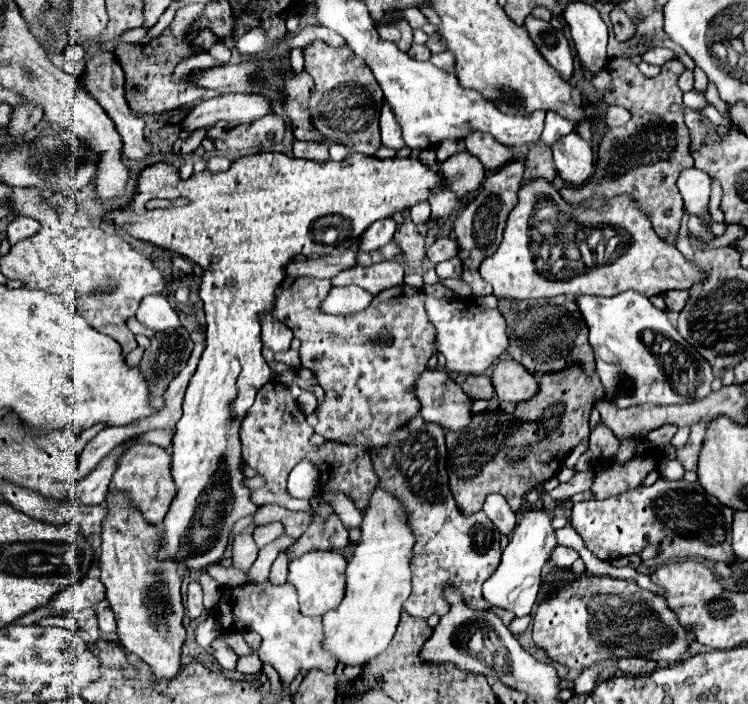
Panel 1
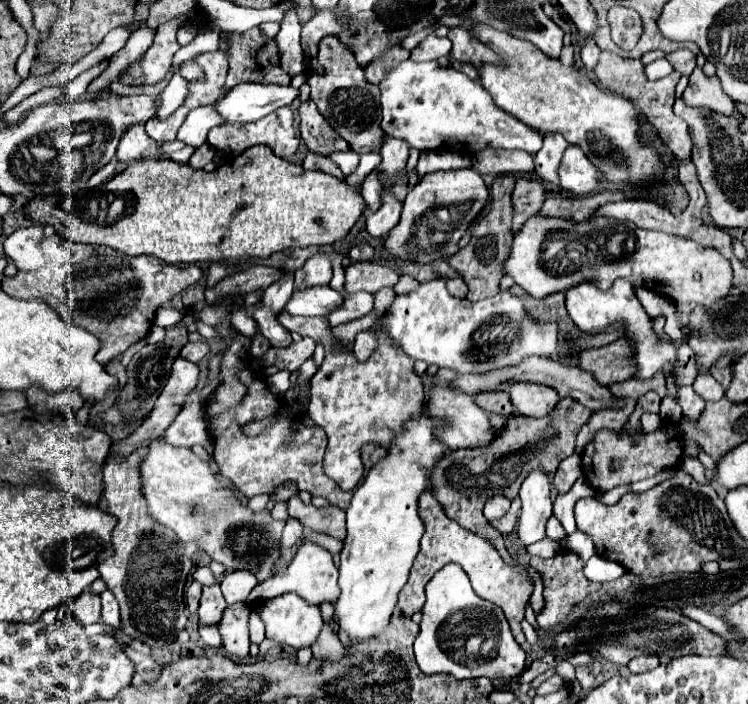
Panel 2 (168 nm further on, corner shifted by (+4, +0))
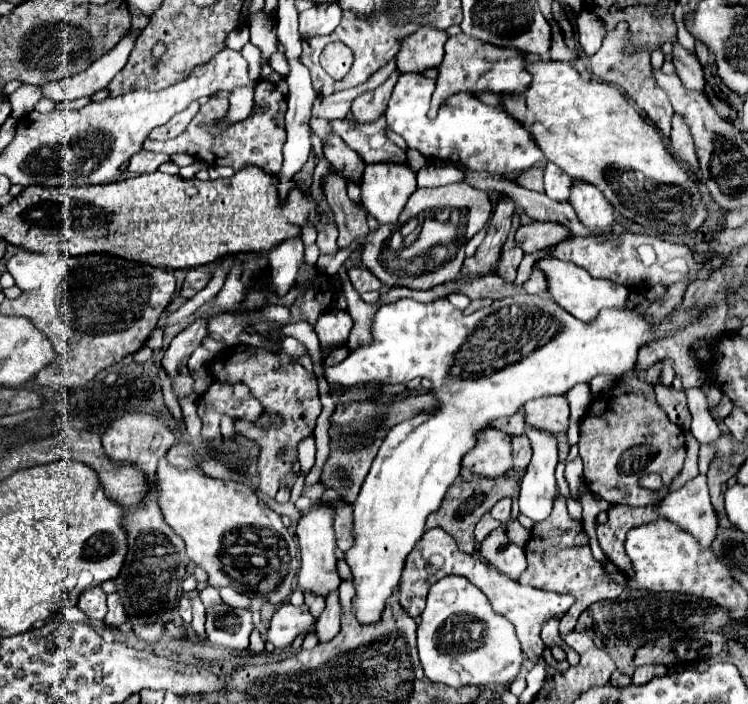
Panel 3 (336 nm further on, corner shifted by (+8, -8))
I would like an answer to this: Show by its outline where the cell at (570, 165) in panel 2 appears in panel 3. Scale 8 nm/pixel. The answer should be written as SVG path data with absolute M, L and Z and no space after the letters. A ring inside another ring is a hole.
M573 180L571 196L569 196L571 206L575 208L579 220L595 234L609 234L615 228L615 214L613 206L605 200L605 196L593 188L593 184L585 184L583 180Z

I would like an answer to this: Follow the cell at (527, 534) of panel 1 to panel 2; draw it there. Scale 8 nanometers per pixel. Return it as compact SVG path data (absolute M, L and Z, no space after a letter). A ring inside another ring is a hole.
M533 468L521 484L521 518L517 524L521 546L545 538L545 522L551 516L551 482L541 468Z

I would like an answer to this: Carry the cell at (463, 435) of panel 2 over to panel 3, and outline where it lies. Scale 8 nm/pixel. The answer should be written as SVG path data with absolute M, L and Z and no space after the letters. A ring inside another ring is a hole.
M485 428L485 432L477 432L477 444L463 456L461 466L471 474L493 478L505 476L509 470L513 470L511 438L497 428Z

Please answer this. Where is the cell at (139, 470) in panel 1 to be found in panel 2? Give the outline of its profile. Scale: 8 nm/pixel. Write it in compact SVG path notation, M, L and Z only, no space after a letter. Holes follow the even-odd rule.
M153 440L149 444L149 454L141 464L141 478L143 494L149 504L149 514L159 524L175 530L175 534L183 542L195 542L205 554L211 556L211 560L223 564L227 570L249 570L251 574L255 574L257 582L265 582L273 576L271 570L281 558L281 532L285 522L275 520L267 508L251 512L247 504L243 504L243 500L239 498L237 488L223 484L213 468L197 454L193 454L191 448L175 448L167 442Z

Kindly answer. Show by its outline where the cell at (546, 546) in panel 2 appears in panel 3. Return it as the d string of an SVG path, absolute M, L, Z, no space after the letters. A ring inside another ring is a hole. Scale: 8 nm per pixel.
M503 526L493 530L493 534L489 534L489 538L479 544L479 554L483 560L513 580L519 578L519 574L527 568L525 550L507 538Z

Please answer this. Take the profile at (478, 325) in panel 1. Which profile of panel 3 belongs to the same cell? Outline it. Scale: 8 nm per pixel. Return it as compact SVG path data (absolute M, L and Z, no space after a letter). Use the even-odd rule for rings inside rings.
M517 294L517 296L509 296L509 298L501 298L501 300L495 300L491 306L487 308L481 308L473 314L463 314L461 310L457 310L447 298L439 298L439 300L433 300L433 302L417 302L413 298L399 298L395 302L389 302L389 304L383 304L375 316L373 316L373 324L371 324L371 342L369 344L363 344L363 346L357 346L355 350L349 352L349 356L341 362L341 364L335 364L335 366L329 366L325 368L325 378L329 384L343 384L343 386L353 386L353 384L361 384L361 382L369 382L369 380L379 380L379 382L387 382L389 385L403 384L411 381L416 377L429 378L433 382L433 392L437 394L439 398L439 404L441 408L435 412L435 414L419 414L419 416L413 416L405 422L399 422L395 424L393 428L389 428L373 464L371 464L371 470L369 474L365 476L365 482L361 486L361 492L357 496L357 500L353 502L353 546L345 552L345 562L349 564L351 568L351 580L353 580L353 586L355 586L355 596L351 600L353 604L353 610L355 610L355 618L359 620L359 624L367 626L367 624L375 624L379 618L381 618L381 612L385 610L385 604L387 600L391 598L393 594L393 588L397 588L399 580L401 580L401 572L403 572L403 566L405 566L405 558L409 556L409 552L415 548L415 544L421 540L421 536L425 534L425 520L431 512L437 512L437 508L441 506L441 500L447 492L447 488L459 478L459 468L461 468L461 458L467 450L471 450L475 446L475 432L477 430L483 430L489 426L491 420L495 418L501 418L501 416L511 416L515 414L527 400L533 400L533 398L541 398L541 396L549 396L549 394L567 394L575 384L579 382L591 382L591 378L595 378L597 374L611 374L611 376L621 376L629 370L633 370L635 366L635 360L637 360L637 350L641 344L653 340L655 336L663 336L667 330L677 330L689 322L693 322L697 318L697 312L685 312L683 308L677 308L673 312L673 316L667 320L667 322L661 322L657 326L649 326L641 314L635 312L635 306L631 302L627 302L627 306L623 310L601 310L597 320L585 324L585 322L579 322L575 320L569 312L565 312L549 294Z

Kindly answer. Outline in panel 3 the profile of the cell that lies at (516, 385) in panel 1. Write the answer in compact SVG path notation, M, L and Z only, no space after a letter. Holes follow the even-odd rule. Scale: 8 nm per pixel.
M563 394L529 400L529 404L525 404L523 410L525 410L525 424L541 428L543 432L565 434L569 420L569 402Z

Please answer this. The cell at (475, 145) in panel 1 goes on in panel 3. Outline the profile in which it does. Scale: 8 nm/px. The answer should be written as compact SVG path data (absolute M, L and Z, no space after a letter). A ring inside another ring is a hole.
M535 164L533 168L527 168L525 172L515 176L515 184L527 188L527 190L537 190L543 192L543 164Z

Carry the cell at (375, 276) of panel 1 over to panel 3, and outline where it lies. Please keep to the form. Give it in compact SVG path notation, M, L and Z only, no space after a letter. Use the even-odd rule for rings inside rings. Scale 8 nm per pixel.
M349 268L347 270L349 274L349 280L353 284L353 288L359 292L359 294L365 294L365 292L371 292L371 290L381 290L383 284L381 280L377 280L377 276L373 276L367 268Z

